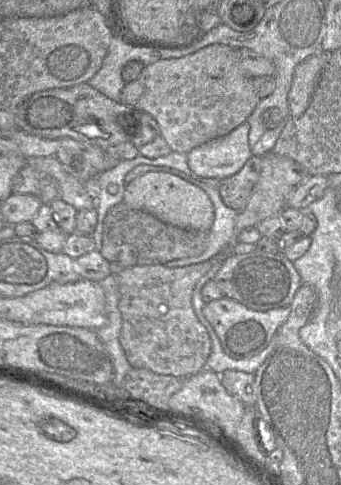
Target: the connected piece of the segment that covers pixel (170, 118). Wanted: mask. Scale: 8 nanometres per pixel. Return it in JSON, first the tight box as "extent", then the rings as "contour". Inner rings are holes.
{"extent":[121,43,260,153],"contour":[[[215,43],[181,58],[161,59],[147,65],[136,80],[124,85],[121,103],[152,115],[159,124],[160,135],[172,151],[188,153],[197,146],[227,135],[246,122],[260,100],[253,78],[240,70],[239,49]]]}

